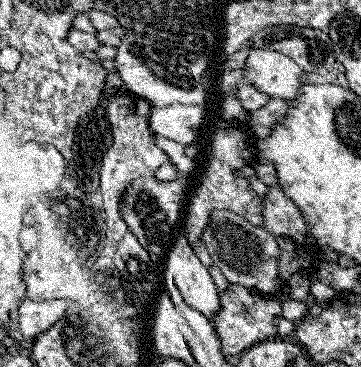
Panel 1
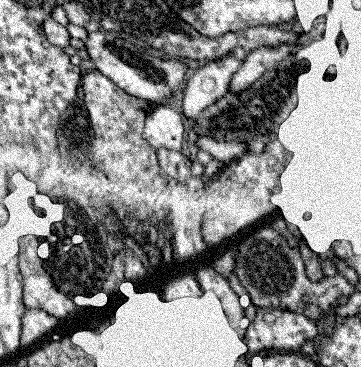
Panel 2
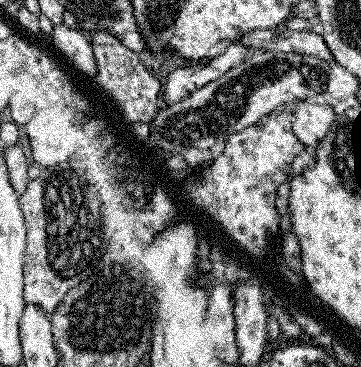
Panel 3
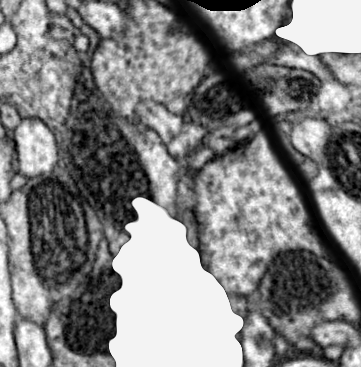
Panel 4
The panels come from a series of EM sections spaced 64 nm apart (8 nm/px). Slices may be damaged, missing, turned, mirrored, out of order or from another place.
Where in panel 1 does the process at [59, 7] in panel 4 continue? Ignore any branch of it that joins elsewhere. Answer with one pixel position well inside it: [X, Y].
[82, 41]

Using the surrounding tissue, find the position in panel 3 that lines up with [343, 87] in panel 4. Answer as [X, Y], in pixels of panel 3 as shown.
[352, 74]

